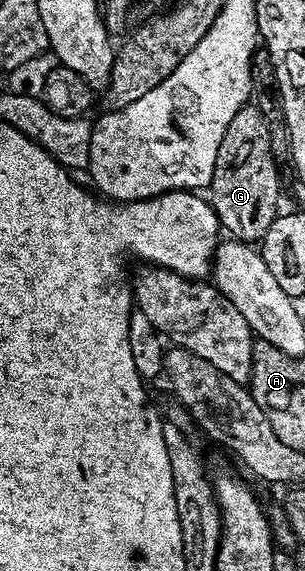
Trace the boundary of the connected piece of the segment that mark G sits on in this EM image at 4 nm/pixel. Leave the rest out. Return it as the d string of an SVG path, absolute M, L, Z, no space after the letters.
M244 106L240 110L236 110L236 118L232 118L232 122L228 122L228 130L224 130L224 138L220 138L220 150L216 154L216 166L212 170L212 182L208 189L208 199L212 207L214 207L215 214L218 215L219 225L223 229L226 228L231 237L239 242L258 242L261 241L263 234L268 230L268 226L272 226L272 222L280 214L278 208L278 164L274 161L274 148L270 145L270 124L266 121L266 116L258 108L250 108L251 106Z

